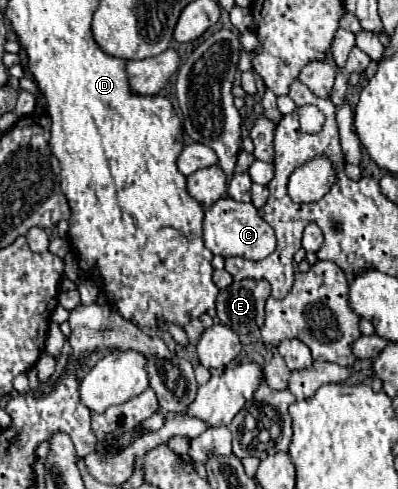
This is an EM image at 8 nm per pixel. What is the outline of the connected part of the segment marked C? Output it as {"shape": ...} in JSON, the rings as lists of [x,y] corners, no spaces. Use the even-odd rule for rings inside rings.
{"shape":[[[230,197],[218,199],[204,217],[204,245],[222,257],[242,257],[242,259],[264,259],[268,257],[274,247],[274,231],[272,227],[258,215],[258,209],[252,203],[238,203]]]}

